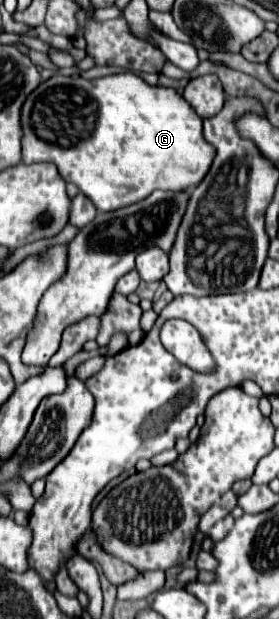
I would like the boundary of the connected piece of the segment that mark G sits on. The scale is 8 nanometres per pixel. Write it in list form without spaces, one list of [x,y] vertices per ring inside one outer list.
[[[119,73],[119,75],[109,75],[109,77],[101,77],[101,79],[93,79],[87,81],[83,77],[63,77],[63,75],[55,75],[47,81],[43,81],[25,101],[23,109],[21,109],[21,127],[23,127],[23,163],[43,163],[43,161],[53,161],[61,173],[61,177],[65,181],[71,181],[79,187],[81,193],[85,193],[93,205],[97,207],[97,211],[115,211],[121,207],[127,207],[131,203],[139,203],[143,201],[147,195],[151,195],[153,191],[161,189],[161,191],[189,191],[193,187],[197,187],[203,177],[207,175],[213,157],[215,157],[215,147],[211,147],[211,143],[205,141],[203,137],[203,119],[195,113],[195,109],[183,99],[183,95],[179,95],[175,89],[171,87],[151,87],[149,83],[145,83],[139,75],[135,73]]]

